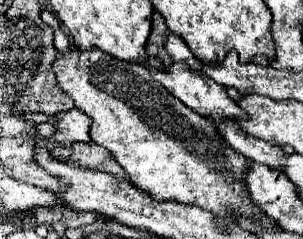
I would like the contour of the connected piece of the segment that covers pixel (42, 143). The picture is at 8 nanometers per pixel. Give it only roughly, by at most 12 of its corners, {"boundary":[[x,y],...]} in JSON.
{"boundary":[[78,109],[54,115],[54,135],[38,147],[90,141],[90,117]]}

